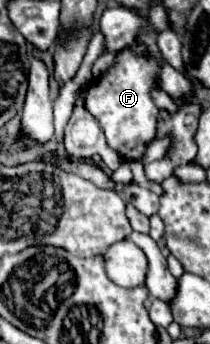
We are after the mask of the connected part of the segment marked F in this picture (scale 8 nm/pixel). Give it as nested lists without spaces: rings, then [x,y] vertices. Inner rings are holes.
[[[156,32],[142,34],[136,40],[144,42],[152,54],[152,58],[140,58],[130,48],[124,48],[116,64],[102,74],[98,80],[94,80],[88,88],[86,96],[86,108],[88,112],[102,124],[102,130],[106,134],[108,144],[122,154],[124,160],[140,160],[146,146],[156,136],[156,116],[158,108],[150,98],[150,88],[156,84],[158,70],[160,70],[160,52],[156,48]]]

